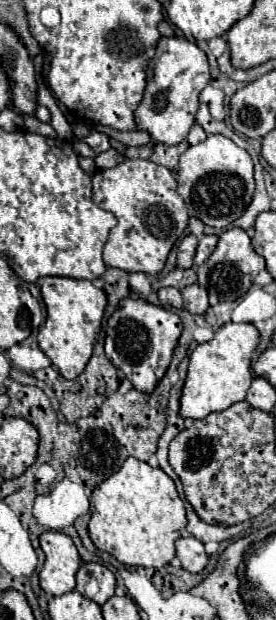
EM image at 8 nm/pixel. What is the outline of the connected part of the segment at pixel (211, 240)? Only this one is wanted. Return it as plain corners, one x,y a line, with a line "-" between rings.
205,235
205,237
199,241
197,253
195,253
195,265
205,263
205,259
213,253
215,245
217,245
217,235

